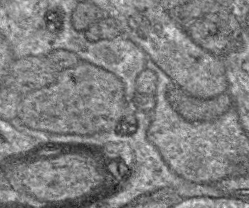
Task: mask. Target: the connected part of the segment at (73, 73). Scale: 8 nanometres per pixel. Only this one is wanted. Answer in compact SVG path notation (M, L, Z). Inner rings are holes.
M89 62L61 71L56 81L23 95L17 117L29 128L56 134L92 135L114 131L127 115L123 82L113 73Z

